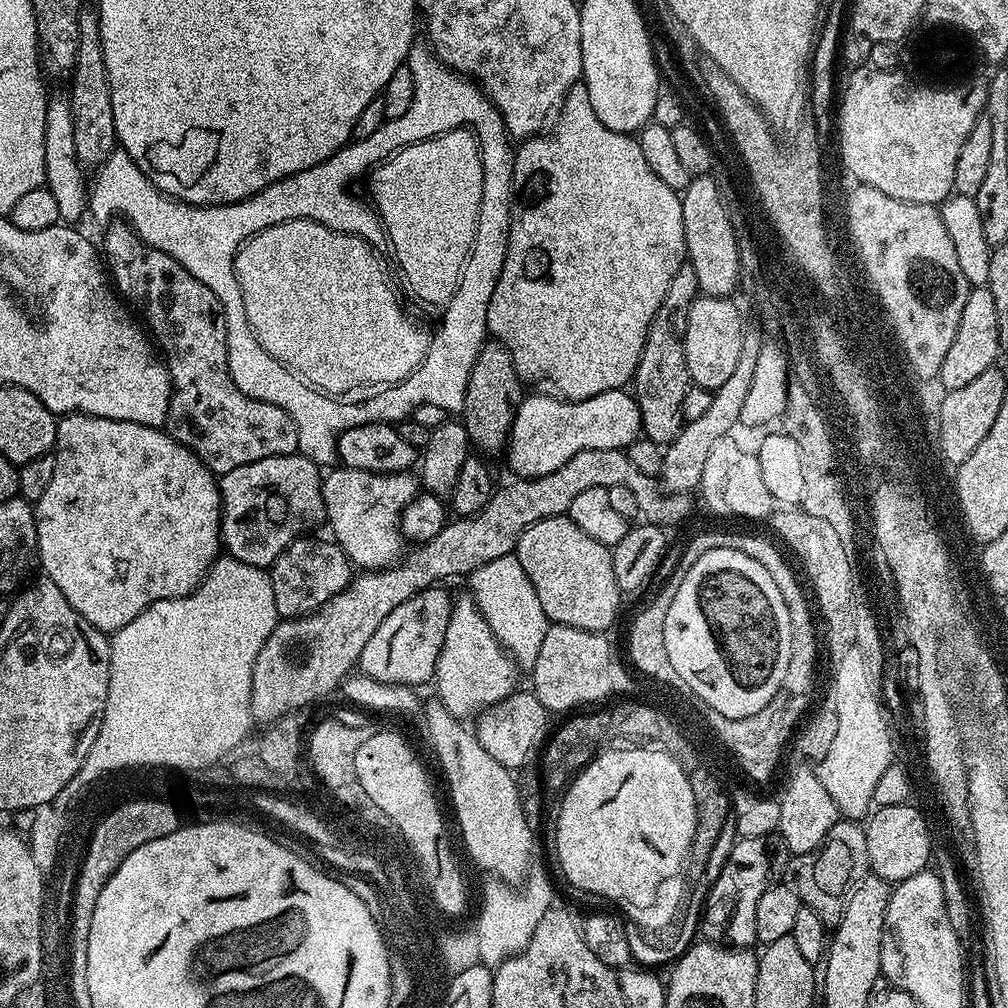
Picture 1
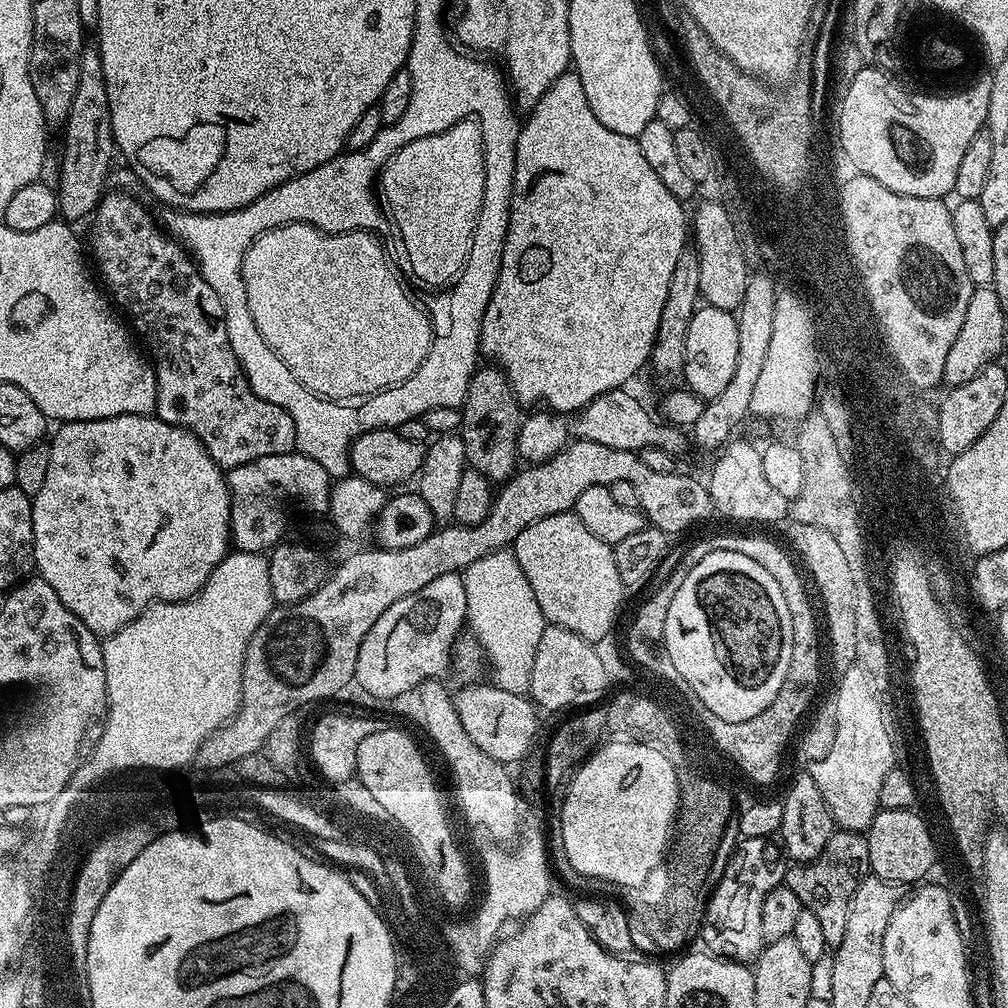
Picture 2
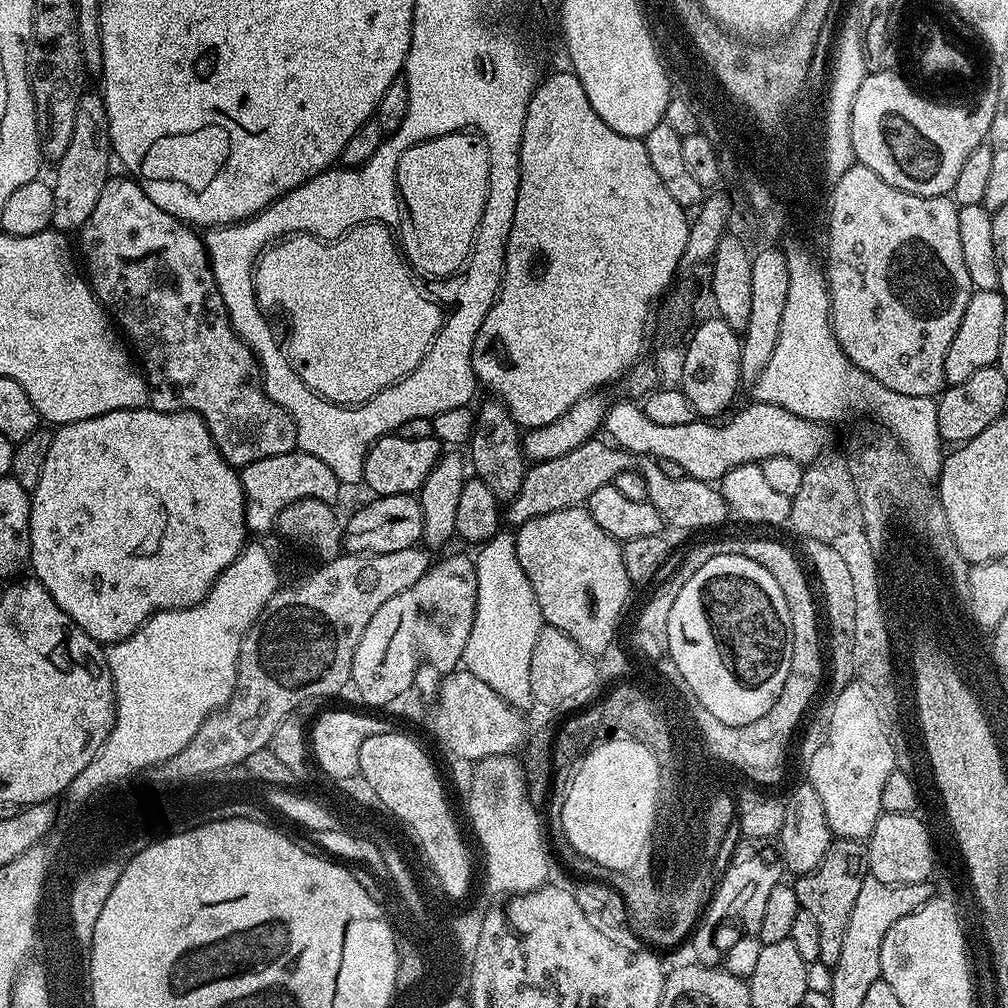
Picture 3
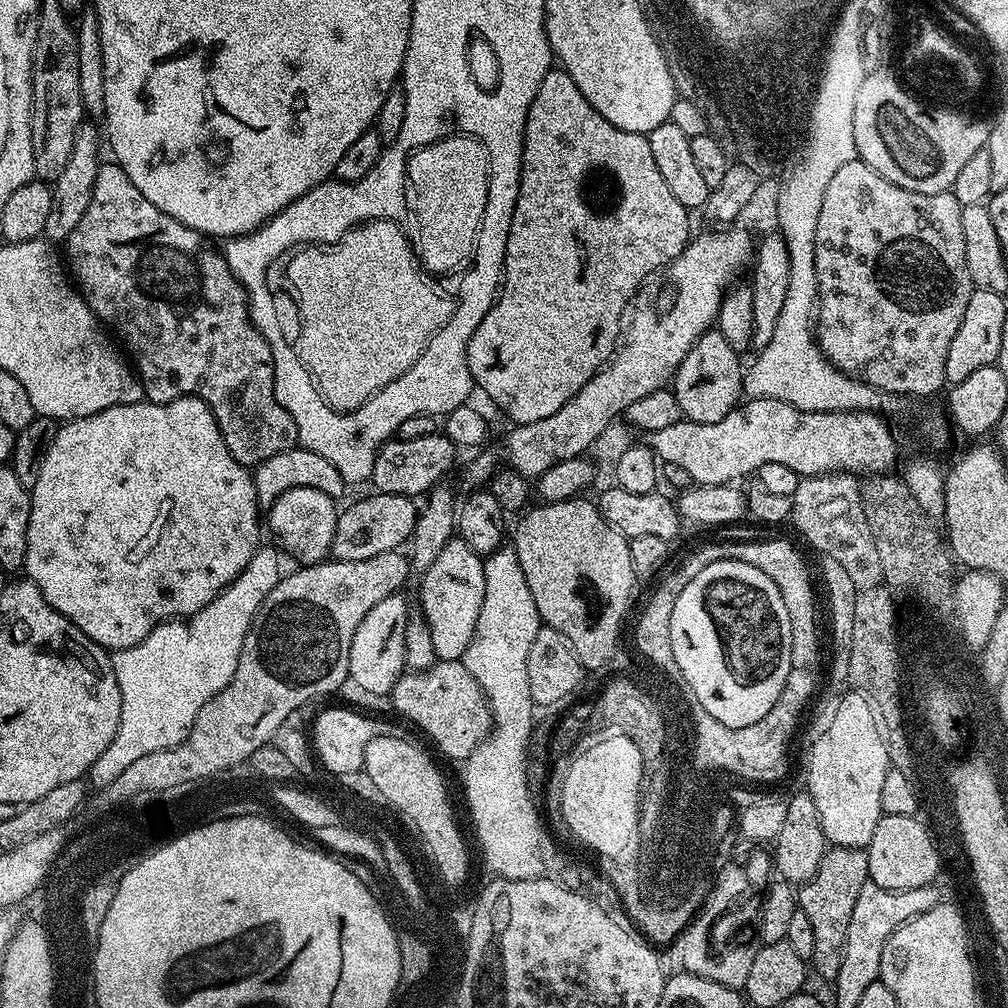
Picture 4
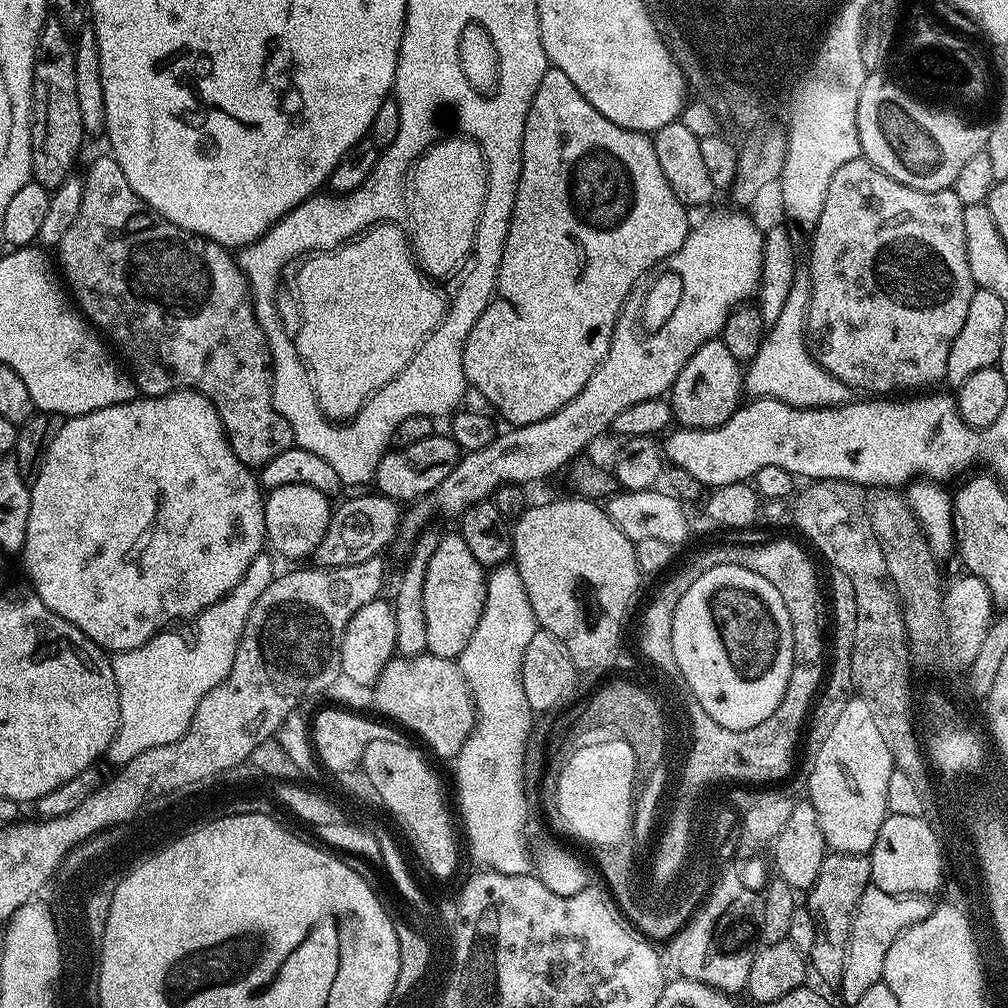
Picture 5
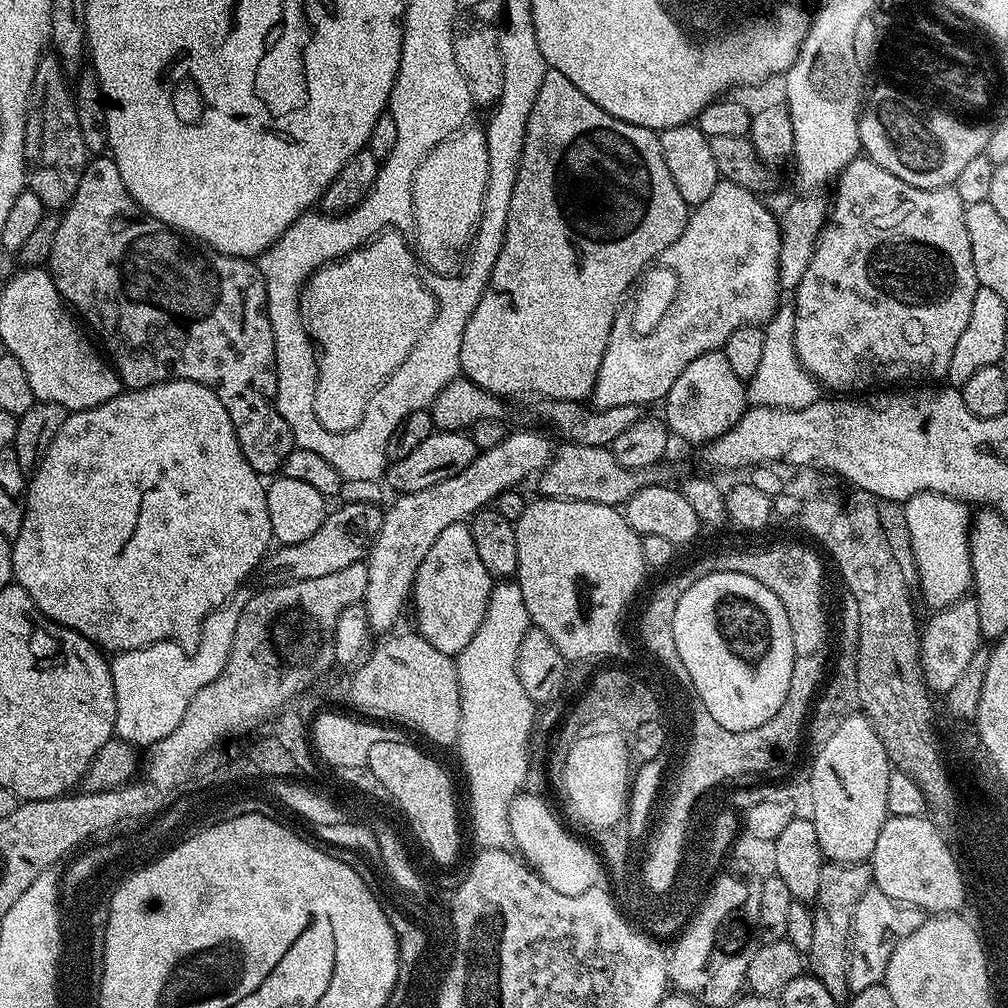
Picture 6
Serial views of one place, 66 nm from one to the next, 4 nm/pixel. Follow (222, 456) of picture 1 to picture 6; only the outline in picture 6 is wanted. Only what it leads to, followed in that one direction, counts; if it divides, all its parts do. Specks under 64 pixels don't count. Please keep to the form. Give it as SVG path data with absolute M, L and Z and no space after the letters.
M100 154L89 159L82 174L82 182L78 182L78 190L74 190L74 198L68 203L67 208L63 209L59 222L58 230L54 234L54 246L50 250L50 258L46 267L52 274L52 281L60 297L71 305L75 315L89 329L92 327L96 331L95 339L97 341L100 339L104 343L103 351L106 356L106 351L108 351L107 359L119 374L121 385L125 389L131 390L154 386L167 380L189 380L214 390L214 394L218 394L222 406L226 406L226 410L234 422L238 442L242 446L242 454L246 458L246 462L250 462L250 466L254 466L254 470L262 478L279 473L283 469L286 458L292 453L294 441L290 426L286 426L282 414L278 414L276 409L276 343L274 342L274 330L270 326L268 317L266 282L259 267L251 259L243 256L228 256L216 248L193 242L177 232L175 228L169 228L167 224L151 216L145 208L140 207L139 202L130 194L130 190L126 190L126 182L122 182L122 174L118 174L118 166L108 154Z

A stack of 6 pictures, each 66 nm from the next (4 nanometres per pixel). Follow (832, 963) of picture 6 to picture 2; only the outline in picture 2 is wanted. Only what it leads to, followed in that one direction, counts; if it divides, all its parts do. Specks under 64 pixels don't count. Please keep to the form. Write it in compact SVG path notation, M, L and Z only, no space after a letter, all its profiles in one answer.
M833 831L830 842L826 842L826 850L805 864L793 863L785 871L783 883L787 884L794 894L798 894L798 902L810 914L815 914L822 925L823 937L829 949L834 950L846 935L846 922L850 915L850 898L854 898L854 890L862 883L870 872L870 846L868 837L862 832Z

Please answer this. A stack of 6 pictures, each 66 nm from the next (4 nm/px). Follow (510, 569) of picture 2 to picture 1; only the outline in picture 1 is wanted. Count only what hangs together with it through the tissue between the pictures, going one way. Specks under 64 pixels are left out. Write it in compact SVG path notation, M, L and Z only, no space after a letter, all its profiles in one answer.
M514 554L494 558L494 562L478 566L478 570L467 577L466 584L469 588L467 591L478 606L482 618L486 618L486 626L490 626L494 638L498 638L500 645L521 669L532 669L534 662L538 662L550 621L546 610L542 610L542 602L538 602L534 586L530 586L530 578L526 578L526 570L522 570L522 562L518 562Z

